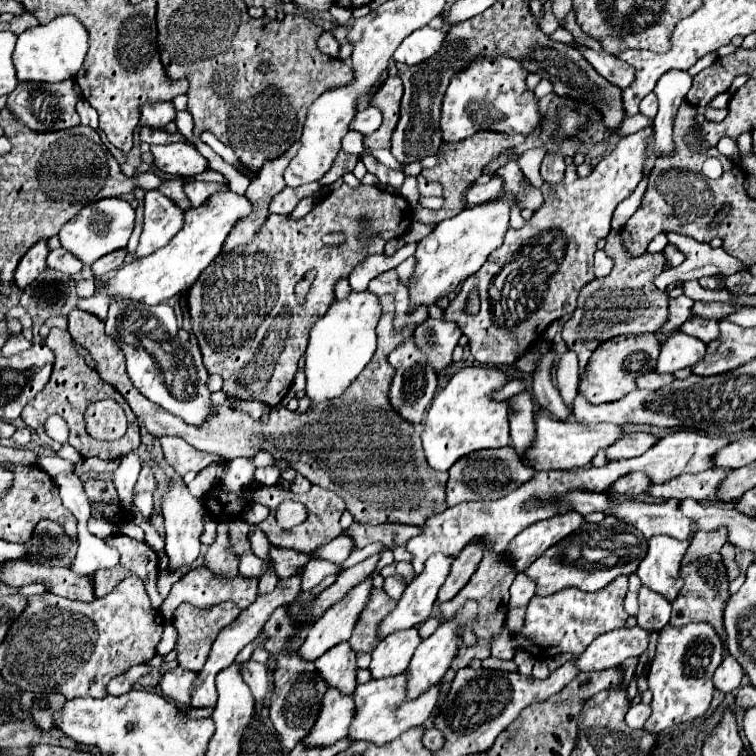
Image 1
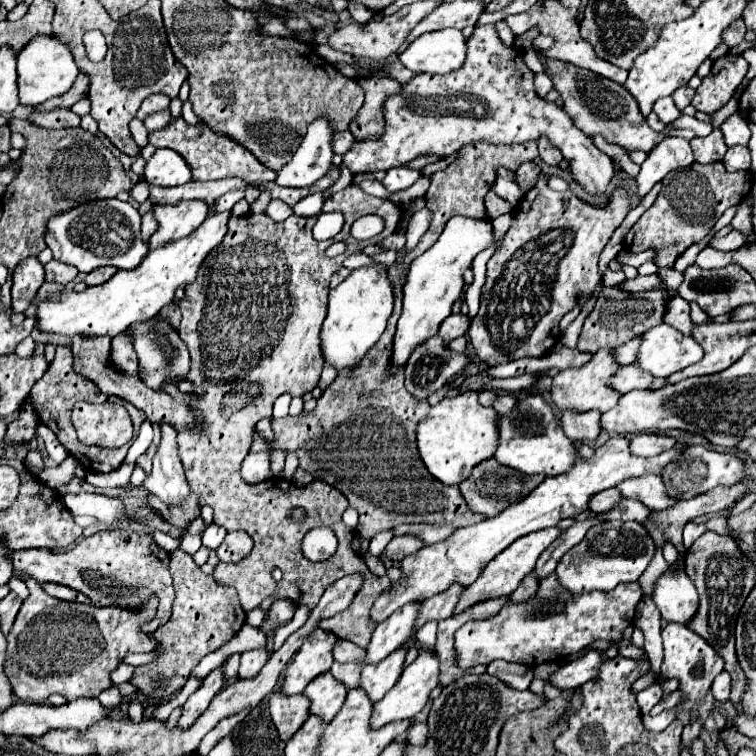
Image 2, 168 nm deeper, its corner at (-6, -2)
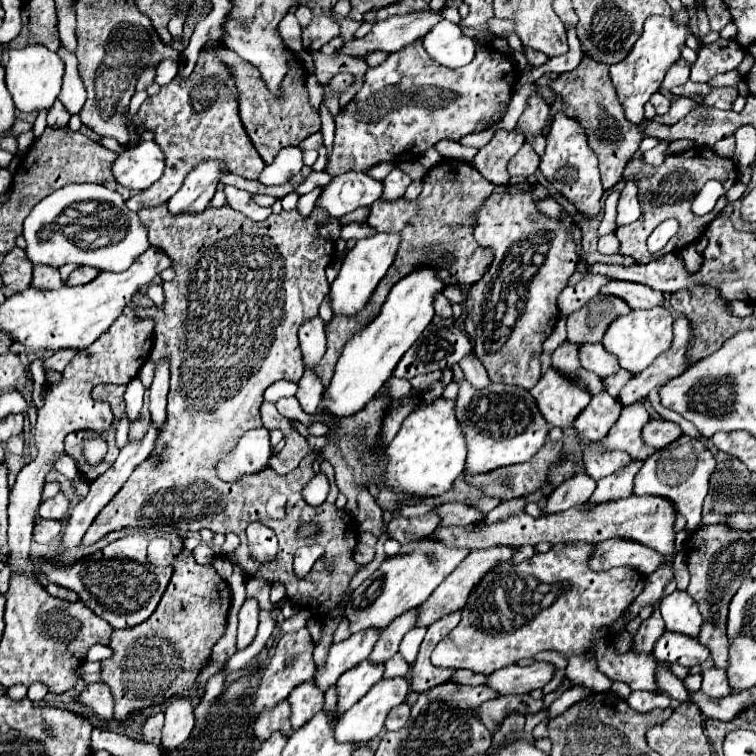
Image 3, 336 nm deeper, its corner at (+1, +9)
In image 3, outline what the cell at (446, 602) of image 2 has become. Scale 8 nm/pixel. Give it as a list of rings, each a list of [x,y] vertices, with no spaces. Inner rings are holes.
[[[416,610],[406,612],[404,616],[398,616],[398,620],[394,620],[390,624],[390,628],[386,628],[384,632],[380,632],[380,638],[378,638],[376,646],[370,652],[370,656],[368,656],[368,662],[372,662],[372,664],[384,664],[388,658],[392,658],[398,652],[398,646],[400,646],[404,634],[410,628],[414,628],[414,622],[416,622],[414,612]]]

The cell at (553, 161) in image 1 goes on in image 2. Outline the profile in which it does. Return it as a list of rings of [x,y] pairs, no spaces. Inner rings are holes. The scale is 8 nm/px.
[[[539,139],[539,141],[537,141],[537,145],[539,145],[539,157],[541,157],[547,165],[559,167],[559,163],[563,161],[561,151],[557,151],[557,147],[553,147],[547,139]]]

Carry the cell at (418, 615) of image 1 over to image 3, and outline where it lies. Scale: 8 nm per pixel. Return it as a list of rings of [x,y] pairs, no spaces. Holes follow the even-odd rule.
[[[366,630],[350,636],[348,640],[334,642],[330,646],[330,652],[326,656],[326,662],[322,666],[316,666],[314,684],[322,692],[326,692],[330,686],[336,684],[336,680],[350,668],[358,666],[362,660],[366,660],[374,648],[374,642],[378,640],[380,632]]]

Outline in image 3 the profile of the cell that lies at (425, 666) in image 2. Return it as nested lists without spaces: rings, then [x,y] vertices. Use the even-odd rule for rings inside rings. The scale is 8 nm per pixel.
[[[382,678],[378,684],[374,684],[374,686],[368,690],[366,696],[362,696],[348,712],[344,712],[344,714],[338,718],[336,728],[334,728],[334,738],[336,738],[340,744],[350,742],[350,744],[356,744],[356,746],[368,744],[370,740],[374,740],[374,738],[380,734],[388,712],[390,712],[394,706],[398,706],[398,704],[402,704],[402,702],[406,700],[408,688],[410,688],[410,686],[408,686],[408,680],[406,680],[406,678],[394,678],[394,680],[384,680],[384,678]]]

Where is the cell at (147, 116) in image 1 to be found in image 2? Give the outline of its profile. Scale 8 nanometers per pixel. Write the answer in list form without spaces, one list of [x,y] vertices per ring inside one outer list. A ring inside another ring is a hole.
[[[161,93],[149,95],[149,97],[141,103],[141,107],[139,107],[139,111],[137,111],[137,119],[145,121],[149,115],[169,109],[169,103],[171,103],[171,99],[169,99],[167,95],[161,95]]]

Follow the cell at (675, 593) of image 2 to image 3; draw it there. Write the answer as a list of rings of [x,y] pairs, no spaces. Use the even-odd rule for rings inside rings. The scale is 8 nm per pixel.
[[[674,592],[660,602],[660,612],[666,628],[672,632],[682,632],[684,636],[698,638],[702,626],[702,614],[688,592]]]

